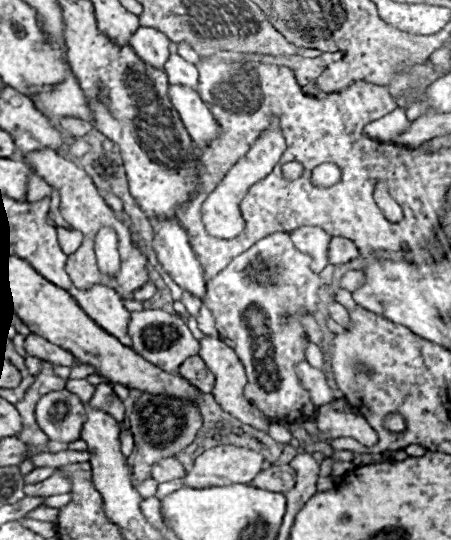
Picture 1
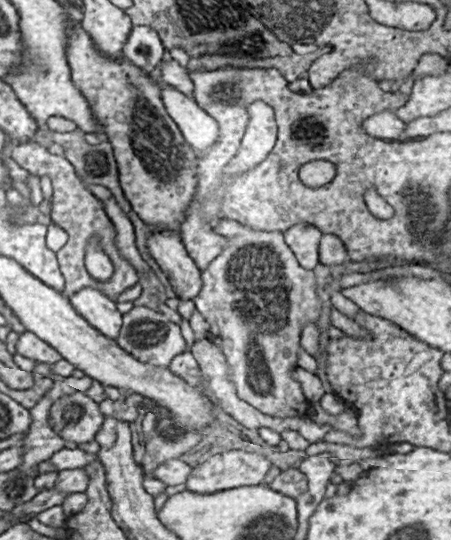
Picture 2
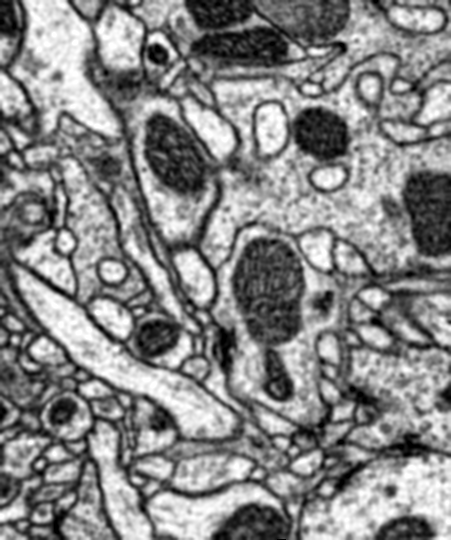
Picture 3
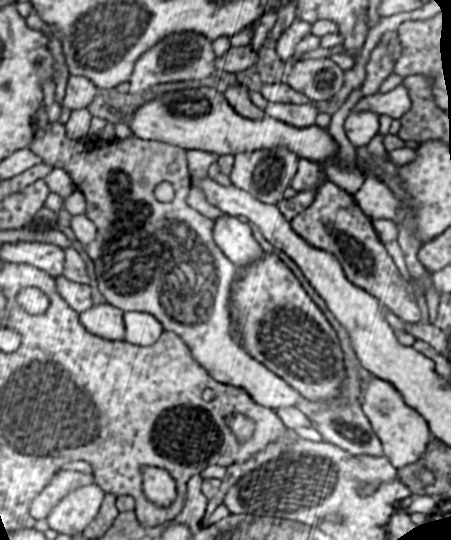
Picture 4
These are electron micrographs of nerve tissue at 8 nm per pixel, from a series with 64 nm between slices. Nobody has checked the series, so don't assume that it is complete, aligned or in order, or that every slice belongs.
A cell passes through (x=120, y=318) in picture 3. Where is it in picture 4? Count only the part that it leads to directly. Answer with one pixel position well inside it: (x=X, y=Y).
(x=308, y=175)

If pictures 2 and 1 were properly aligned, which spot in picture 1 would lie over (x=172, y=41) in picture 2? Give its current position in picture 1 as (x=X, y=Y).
(x=183, y=44)

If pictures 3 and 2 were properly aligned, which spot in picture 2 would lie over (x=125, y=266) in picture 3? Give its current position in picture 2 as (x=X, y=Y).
(x=114, y=263)

